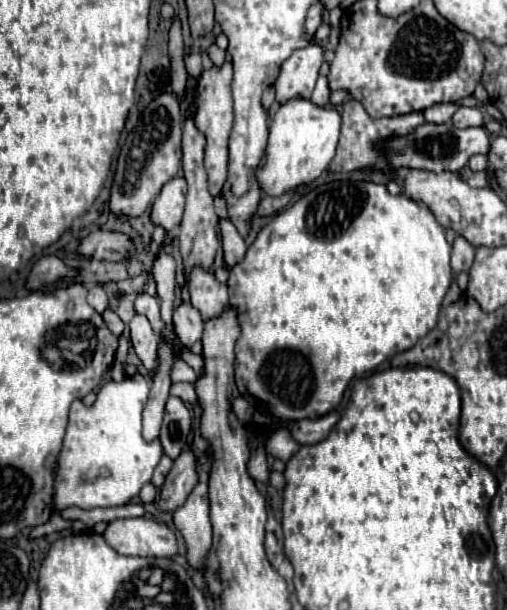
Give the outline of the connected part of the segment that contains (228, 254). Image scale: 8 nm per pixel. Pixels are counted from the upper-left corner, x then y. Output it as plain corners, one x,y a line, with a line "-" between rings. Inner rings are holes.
221,229
221,233
223,233
223,237
227,237
227,239
221,239
225,263
227,263
227,267
235,267
237,263
243,261
247,245
243,245
243,239
239,239
237,229

